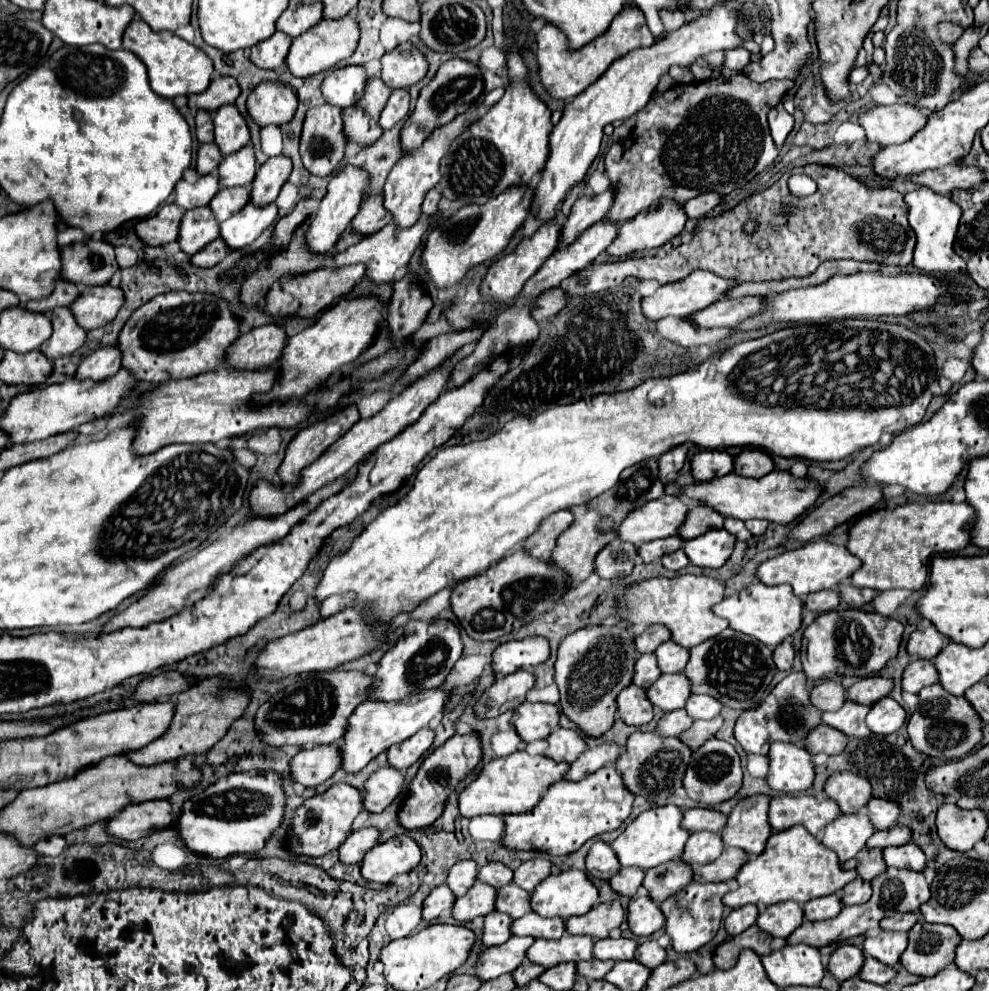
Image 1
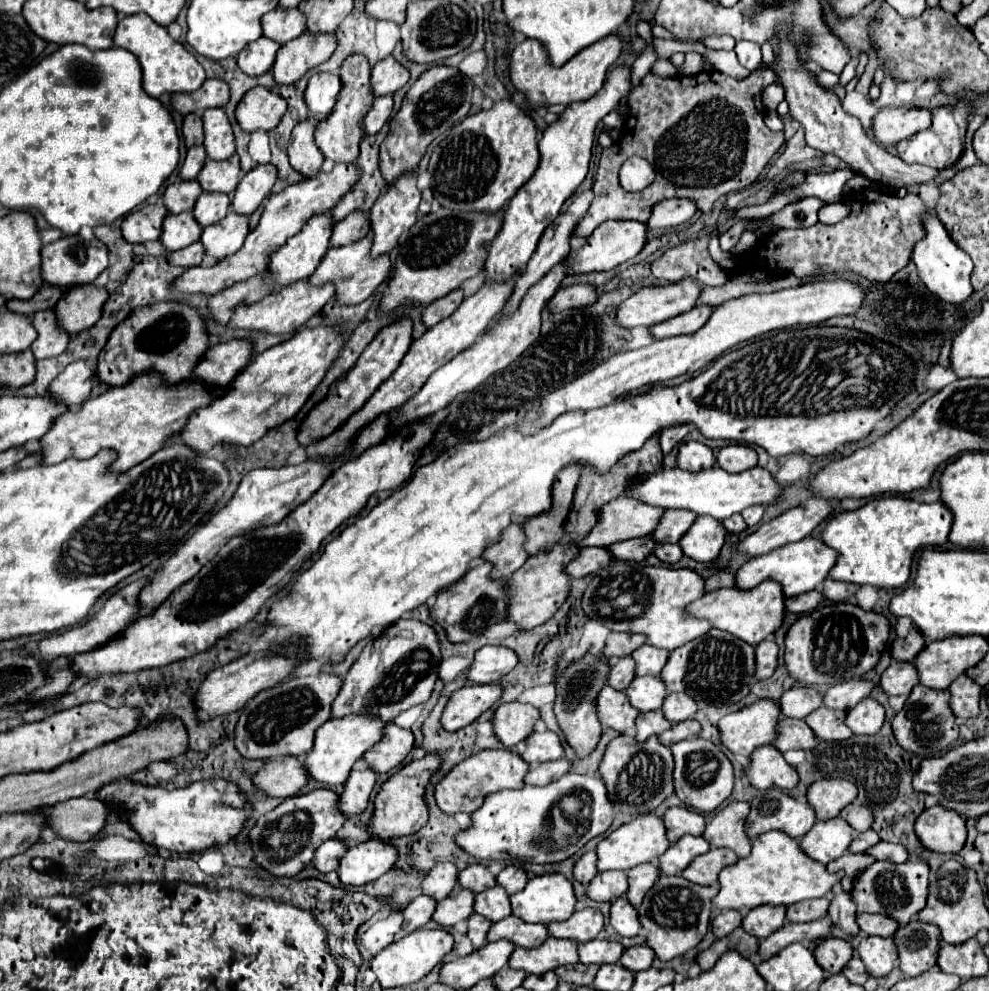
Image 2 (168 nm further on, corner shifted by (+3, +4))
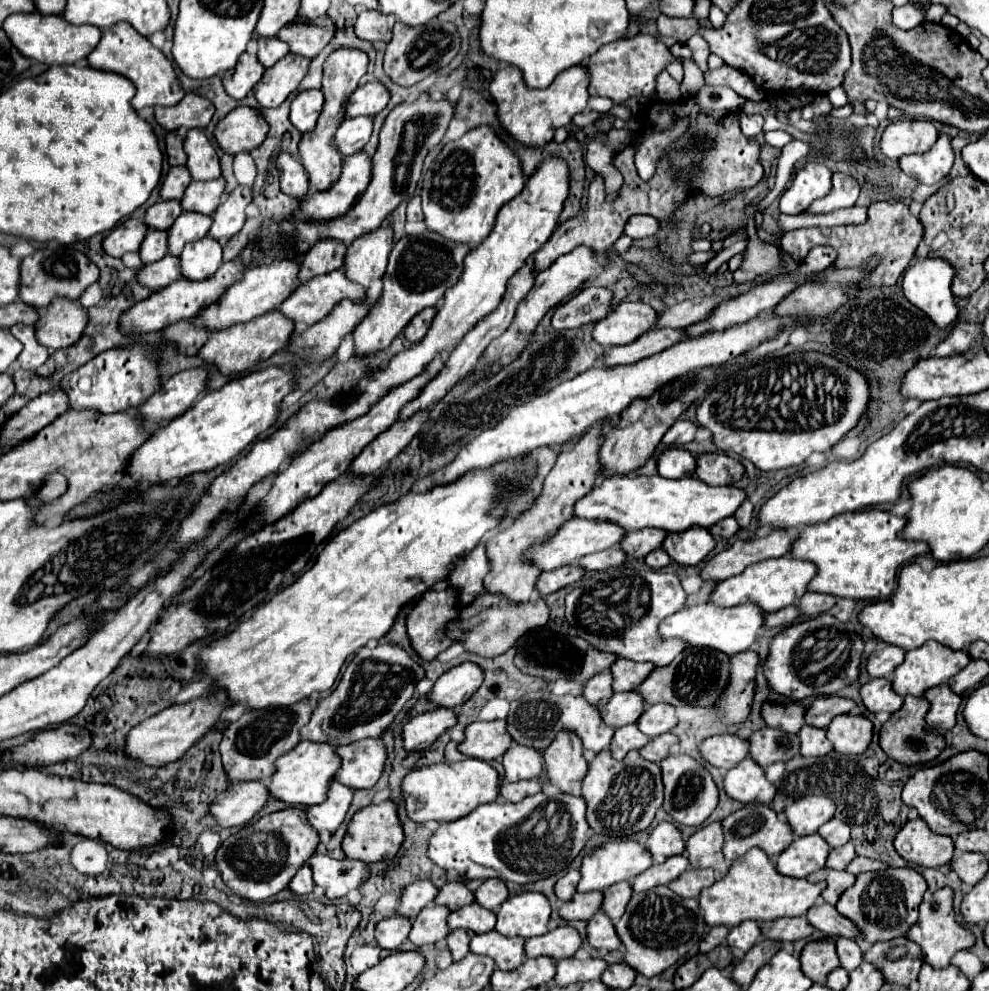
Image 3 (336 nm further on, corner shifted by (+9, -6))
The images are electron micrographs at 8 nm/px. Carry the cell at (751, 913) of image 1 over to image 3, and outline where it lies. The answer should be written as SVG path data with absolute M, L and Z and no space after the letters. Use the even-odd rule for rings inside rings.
M721 925L711 927L709 933L703 937L703 941L699 943L699 951L701 951L701 953L709 953L711 949L715 949L717 945L721 945L721 943L725 941L727 933L729 933L727 927L721 927Z

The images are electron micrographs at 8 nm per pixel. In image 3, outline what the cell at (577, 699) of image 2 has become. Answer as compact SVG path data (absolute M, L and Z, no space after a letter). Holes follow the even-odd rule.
M559 733L543 753L547 781L563 793L571 793L571 783L581 781L587 773L587 761L583 759L583 745L573 733Z

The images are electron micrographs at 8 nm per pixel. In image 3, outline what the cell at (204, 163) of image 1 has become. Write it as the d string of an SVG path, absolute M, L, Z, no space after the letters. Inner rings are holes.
M171 167L167 177L163 179L163 185L159 191L161 199L165 199L165 201L181 199L183 191L189 183L191 183L191 177L189 177L189 171L185 167Z

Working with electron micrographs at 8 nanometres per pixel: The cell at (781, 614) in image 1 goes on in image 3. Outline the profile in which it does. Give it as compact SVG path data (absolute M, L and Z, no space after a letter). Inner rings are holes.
M697 605L681 609L671 617L663 619L659 625L661 639L681 639L687 647L709 647L727 655L741 653L749 649L757 637L759 627L763 625L763 615L757 605L739 605L739 607L715 607L715 605Z

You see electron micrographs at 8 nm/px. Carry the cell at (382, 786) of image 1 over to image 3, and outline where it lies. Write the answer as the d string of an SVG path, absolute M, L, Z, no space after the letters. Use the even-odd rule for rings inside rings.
M331 783L327 799L321 805L309 807L307 809L307 821L315 831L335 831L343 819L345 813L351 805L353 799L353 789L341 785L341 783Z

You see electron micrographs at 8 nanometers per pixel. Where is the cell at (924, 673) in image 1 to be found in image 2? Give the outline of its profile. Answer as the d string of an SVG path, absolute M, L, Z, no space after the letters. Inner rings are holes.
M895 661L881 675L881 689L887 695L909 695L915 685L919 685L915 663Z

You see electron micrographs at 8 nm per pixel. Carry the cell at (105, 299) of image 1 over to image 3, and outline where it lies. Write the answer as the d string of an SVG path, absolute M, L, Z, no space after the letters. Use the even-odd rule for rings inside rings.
M57 297L57 301L51 301L51 305L41 311L39 321L35 323L37 341L51 351L69 347L81 337L85 321L85 309L79 301Z

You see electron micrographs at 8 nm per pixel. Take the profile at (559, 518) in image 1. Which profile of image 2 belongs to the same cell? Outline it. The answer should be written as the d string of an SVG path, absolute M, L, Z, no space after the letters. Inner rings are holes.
M515 521L507 531L503 531L503 539L495 547L487 547L485 559L495 565L495 579L499 577L511 577L515 569L519 569L527 559L529 553L525 551L525 521Z

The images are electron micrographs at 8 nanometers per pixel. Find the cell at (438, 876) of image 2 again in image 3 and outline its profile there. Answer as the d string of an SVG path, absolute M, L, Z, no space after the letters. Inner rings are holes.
M415 881L407 885L401 891L401 903L397 907L397 915L407 919L417 917L417 913L435 899L435 895L437 895L437 889L429 885L429 881Z

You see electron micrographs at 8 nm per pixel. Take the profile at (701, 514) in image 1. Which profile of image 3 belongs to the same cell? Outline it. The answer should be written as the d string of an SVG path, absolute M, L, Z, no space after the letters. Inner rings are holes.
M643 529L637 533L625 533L625 537L621 541L621 549L629 557L645 557L647 553L651 553L653 549L659 549L663 545L665 535L667 533L661 529Z

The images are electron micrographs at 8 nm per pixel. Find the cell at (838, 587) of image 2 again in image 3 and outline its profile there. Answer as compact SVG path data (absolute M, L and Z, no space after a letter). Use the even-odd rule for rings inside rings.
M805 593L801 599L799 599L799 609L803 615L807 617L815 617L819 613L827 613L831 607L835 605L835 597L829 597L829 595L821 595L821 593Z

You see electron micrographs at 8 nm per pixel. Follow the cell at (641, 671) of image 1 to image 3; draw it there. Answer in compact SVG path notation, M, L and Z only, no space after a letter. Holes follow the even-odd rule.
M601 671L597 673L595 677L591 677L585 685L583 685L583 691L581 695L597 709L601 709L609 697L613 695L613 689L611 689L611 673L609 671Z

